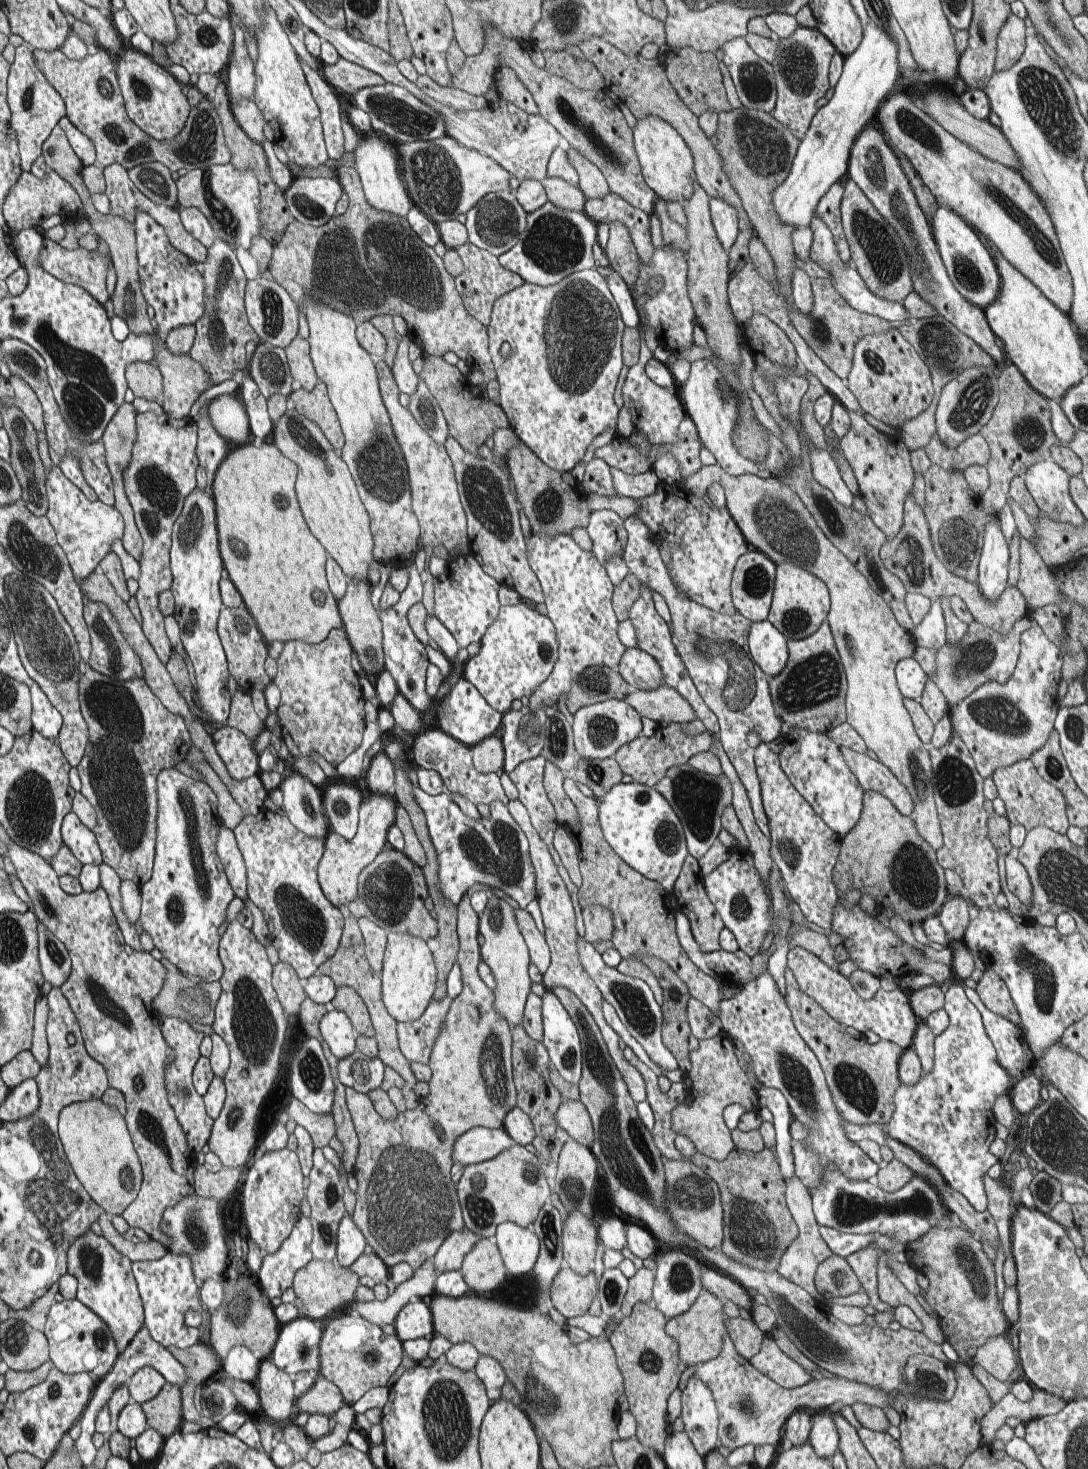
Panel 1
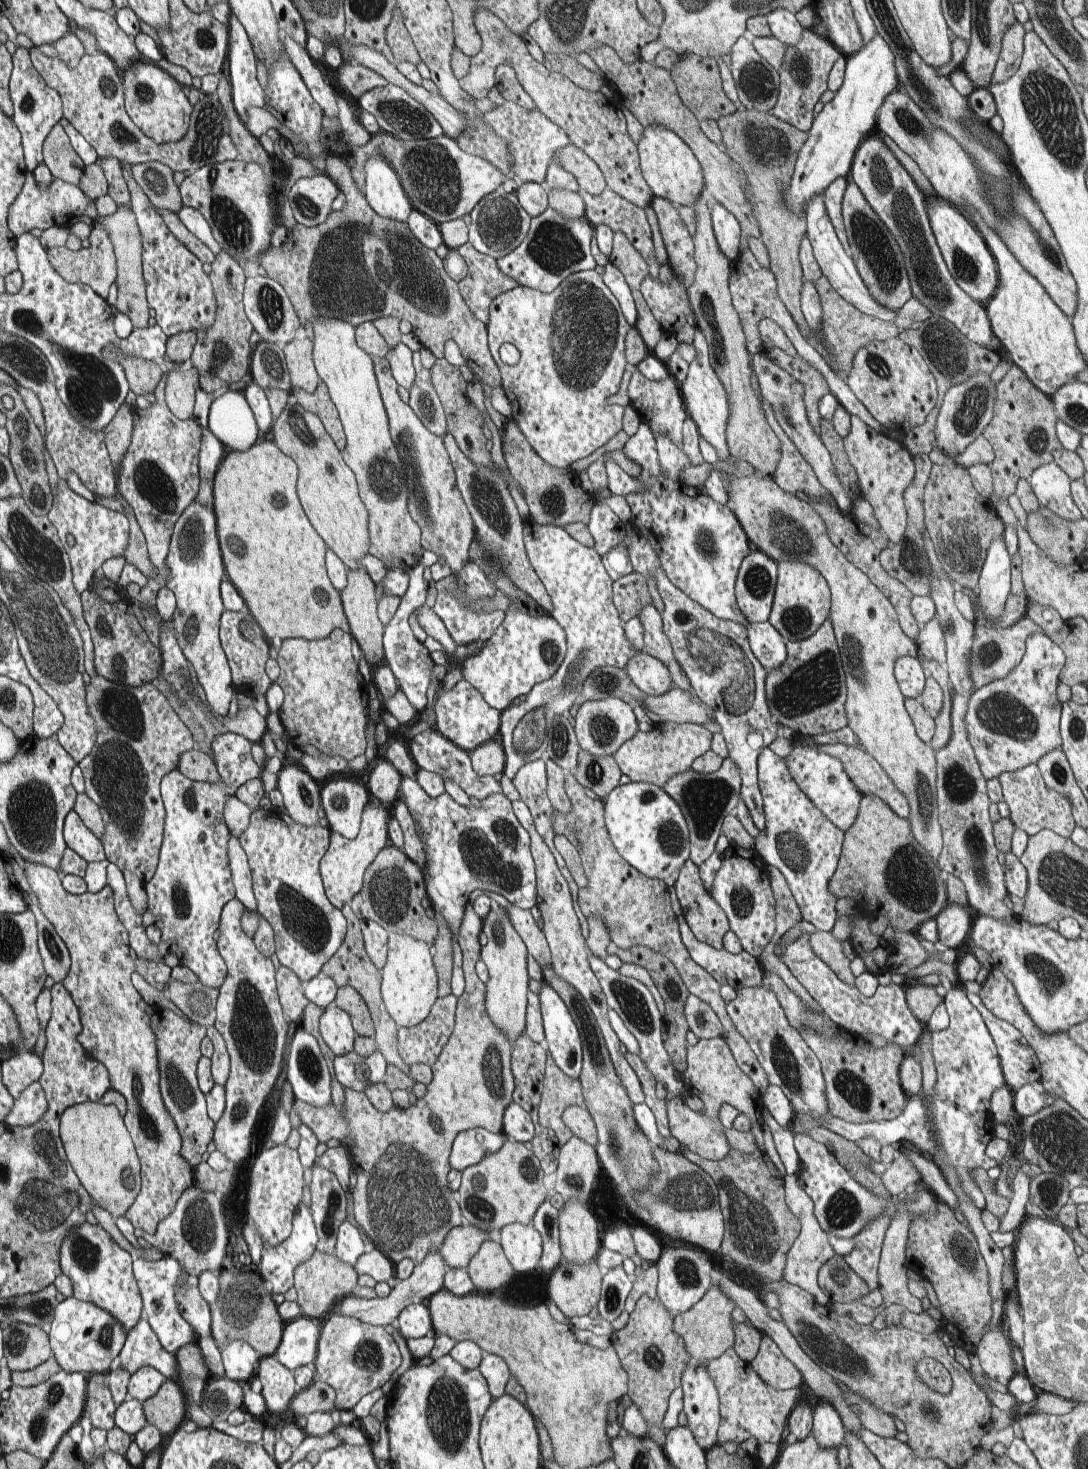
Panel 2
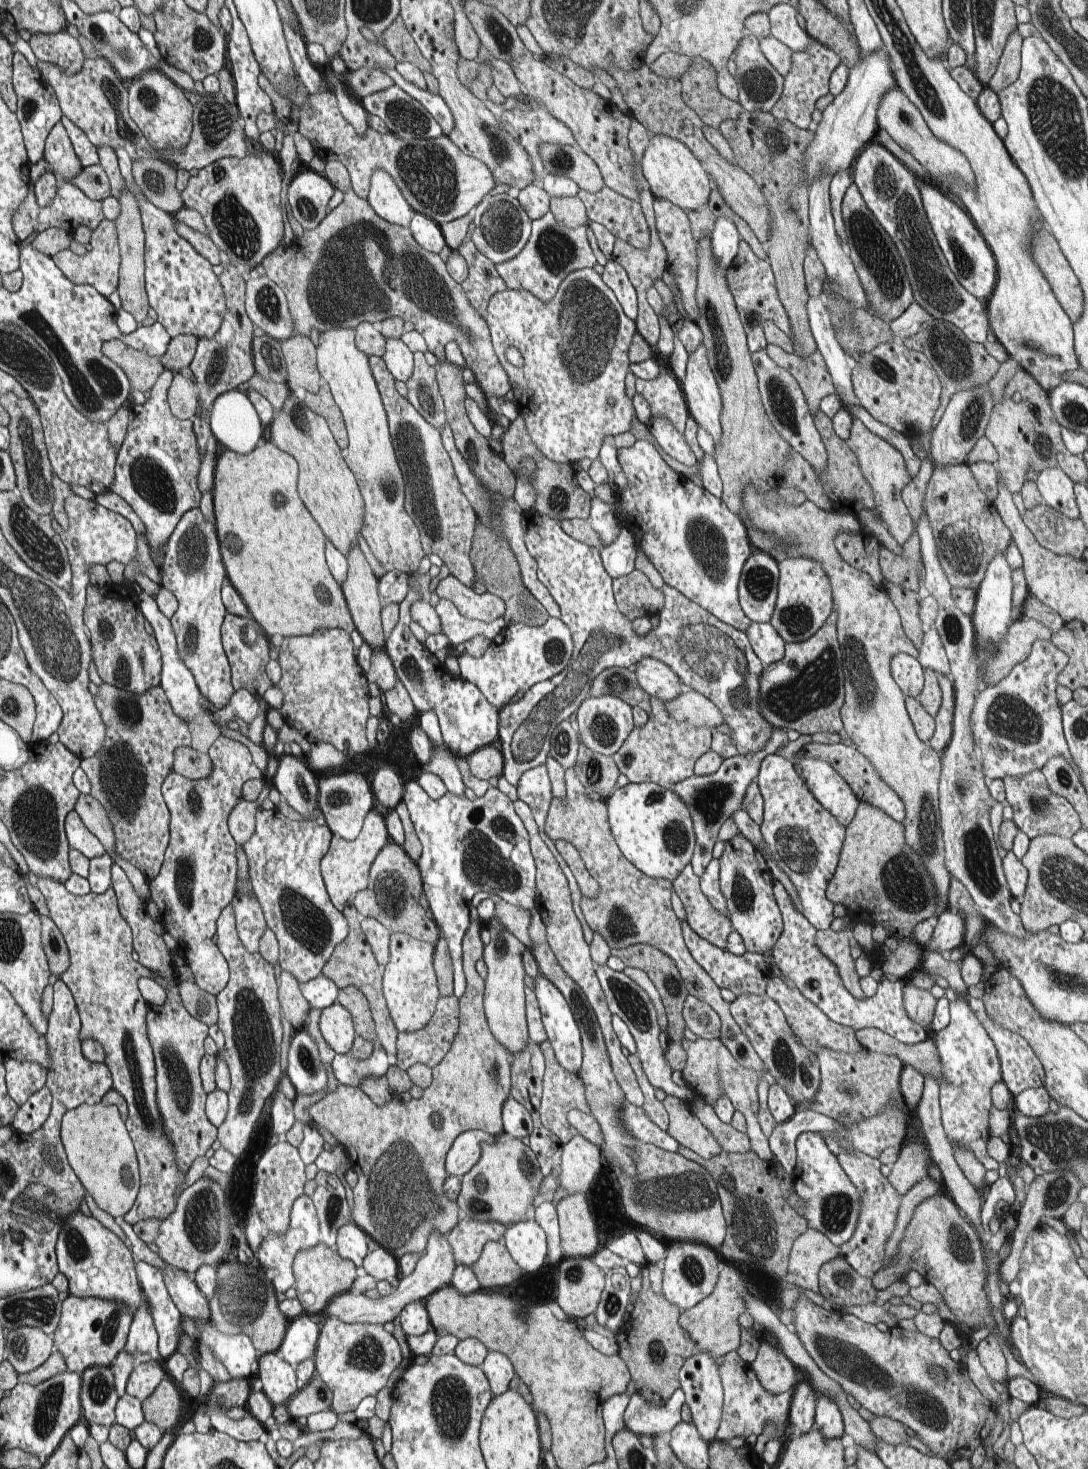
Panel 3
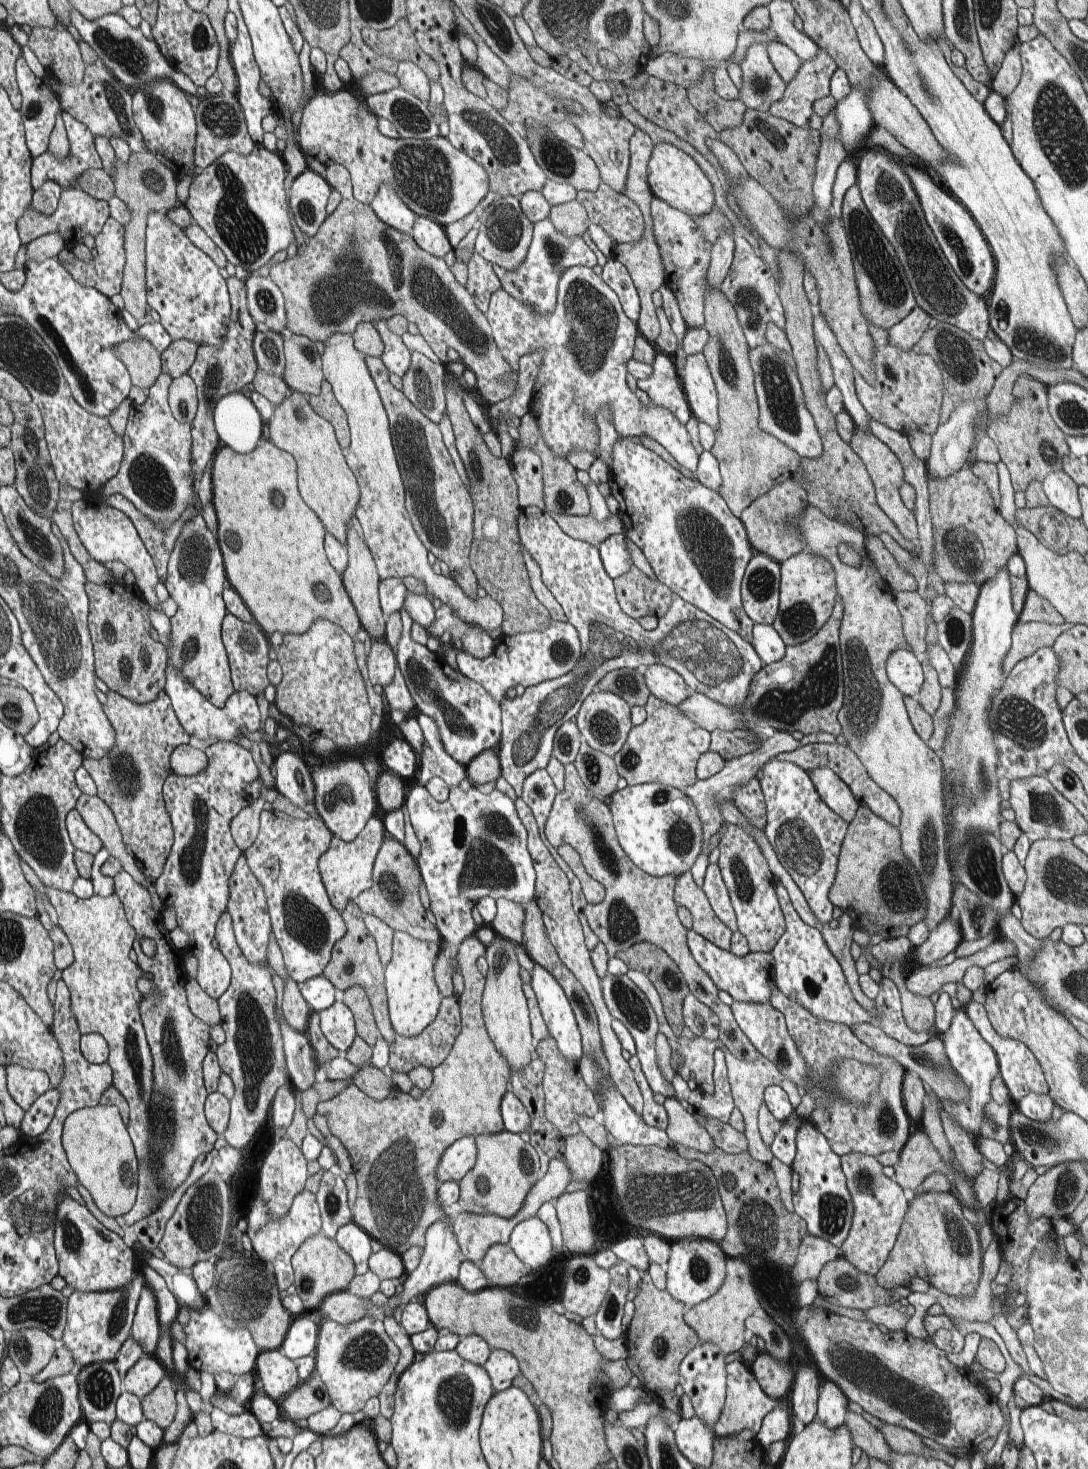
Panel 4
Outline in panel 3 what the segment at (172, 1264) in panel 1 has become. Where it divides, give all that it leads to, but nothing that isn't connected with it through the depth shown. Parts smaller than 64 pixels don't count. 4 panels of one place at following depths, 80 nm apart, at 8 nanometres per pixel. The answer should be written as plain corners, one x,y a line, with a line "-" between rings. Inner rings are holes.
137,1261
138,1279
144,1290
144,1300
154,1328
159,1336
158,1350
162,1358
168,1361
177,1352
180,1338
184,1334
182,1314
176,1308
166,1287
164,1268
154,1268
146,1262

